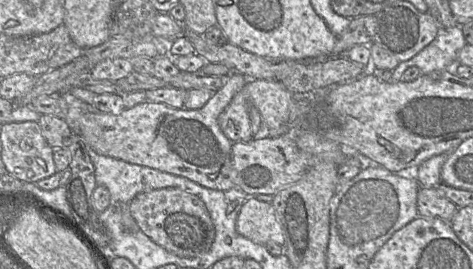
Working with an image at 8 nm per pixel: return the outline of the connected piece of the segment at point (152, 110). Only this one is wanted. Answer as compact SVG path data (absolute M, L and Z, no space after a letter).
M239 72L219 77L226 78L225 84L198 109L173 108L165 103L145 100L117 115L93 109L82 112L79 108L68 107L60 95L40 96L28 106L40 115L62 118L71 132L98 154L185 177L205 188L227 191L235 187L232 181L232 142L222 132L218 117L248 78Z

